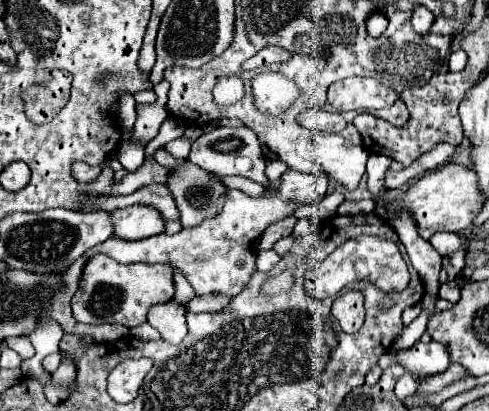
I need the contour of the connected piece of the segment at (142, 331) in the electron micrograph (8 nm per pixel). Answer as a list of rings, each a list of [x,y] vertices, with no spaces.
[[[140,324],[140,326],[136,326],[136,328],[130,328],[130,334],[144,341],[158,340],[158,338],[160,338],[160,332],[158,332],[156,328],[152,328],[150,324]]]

